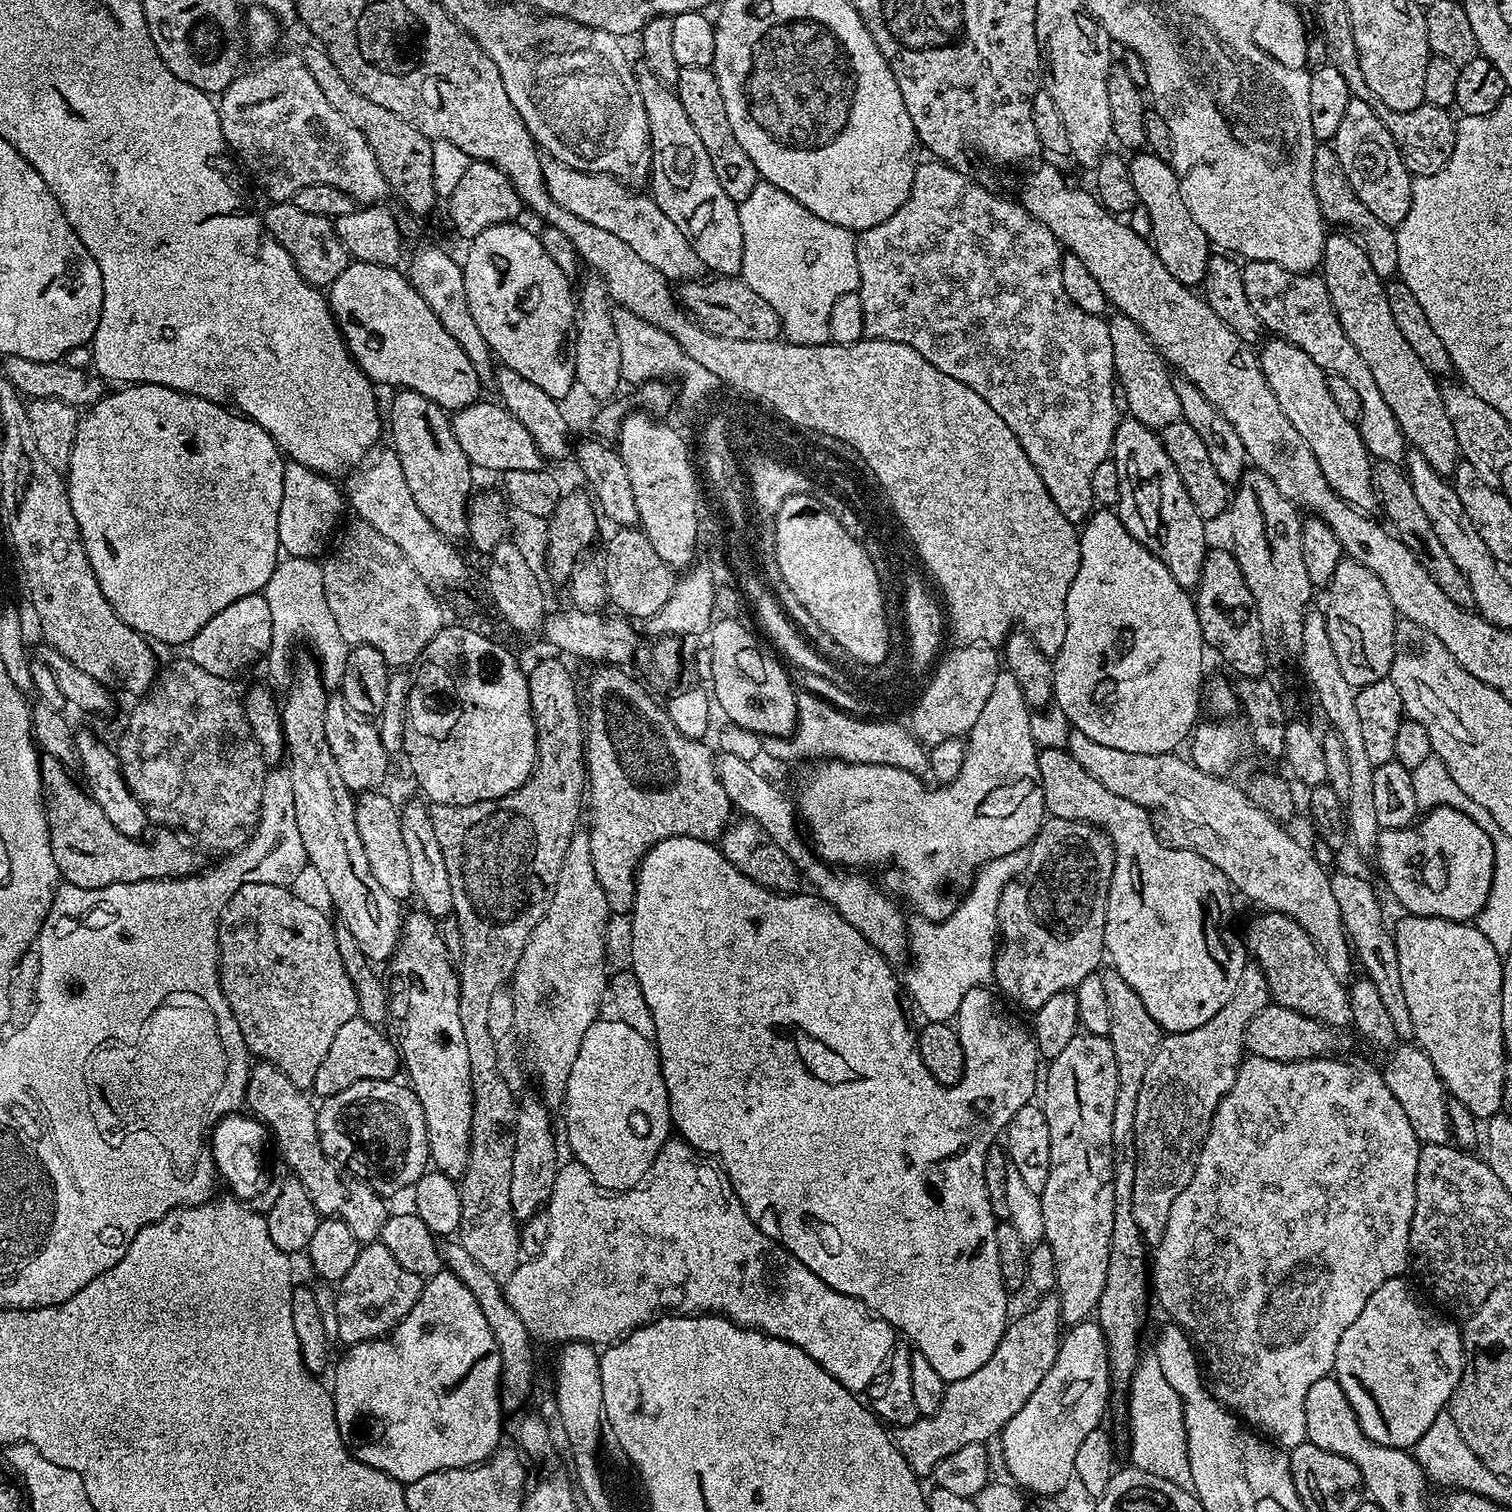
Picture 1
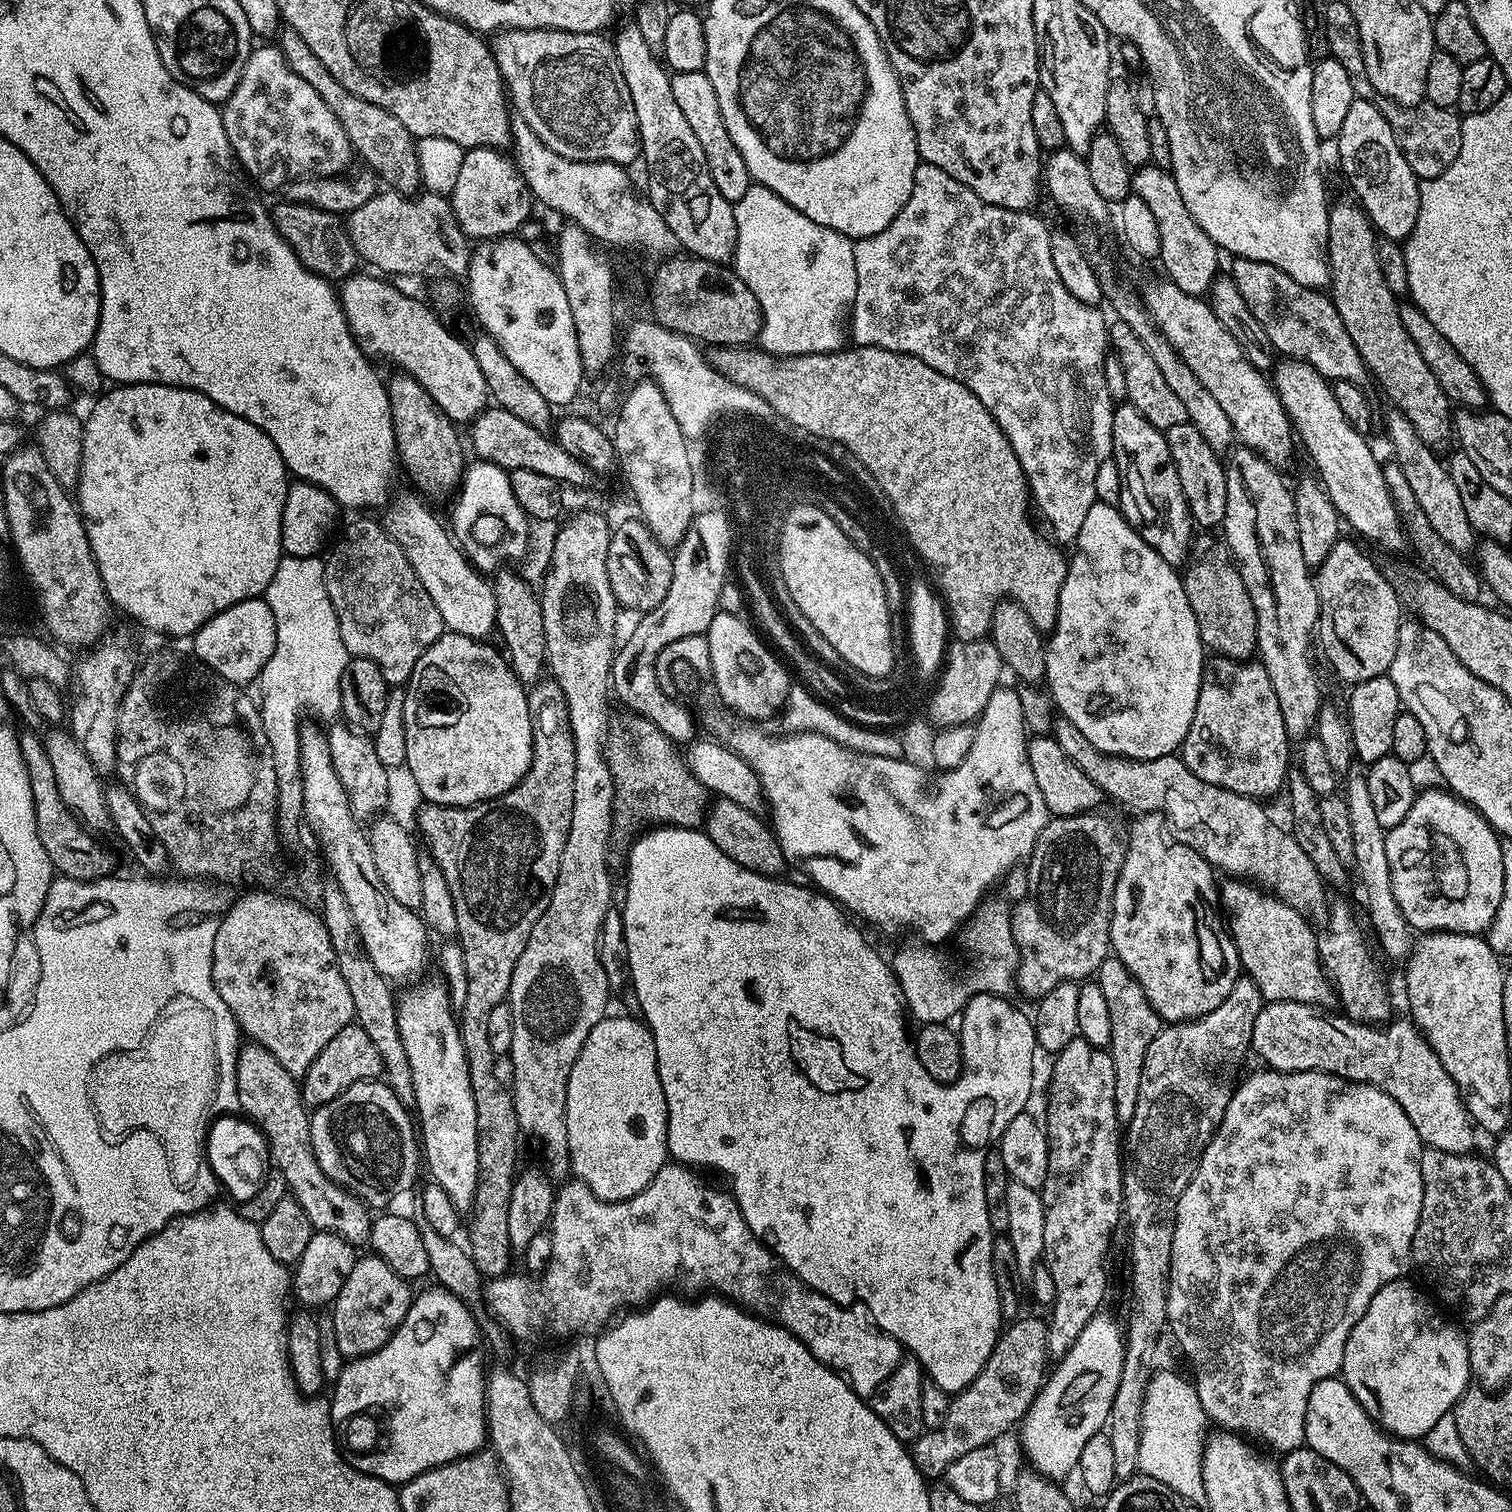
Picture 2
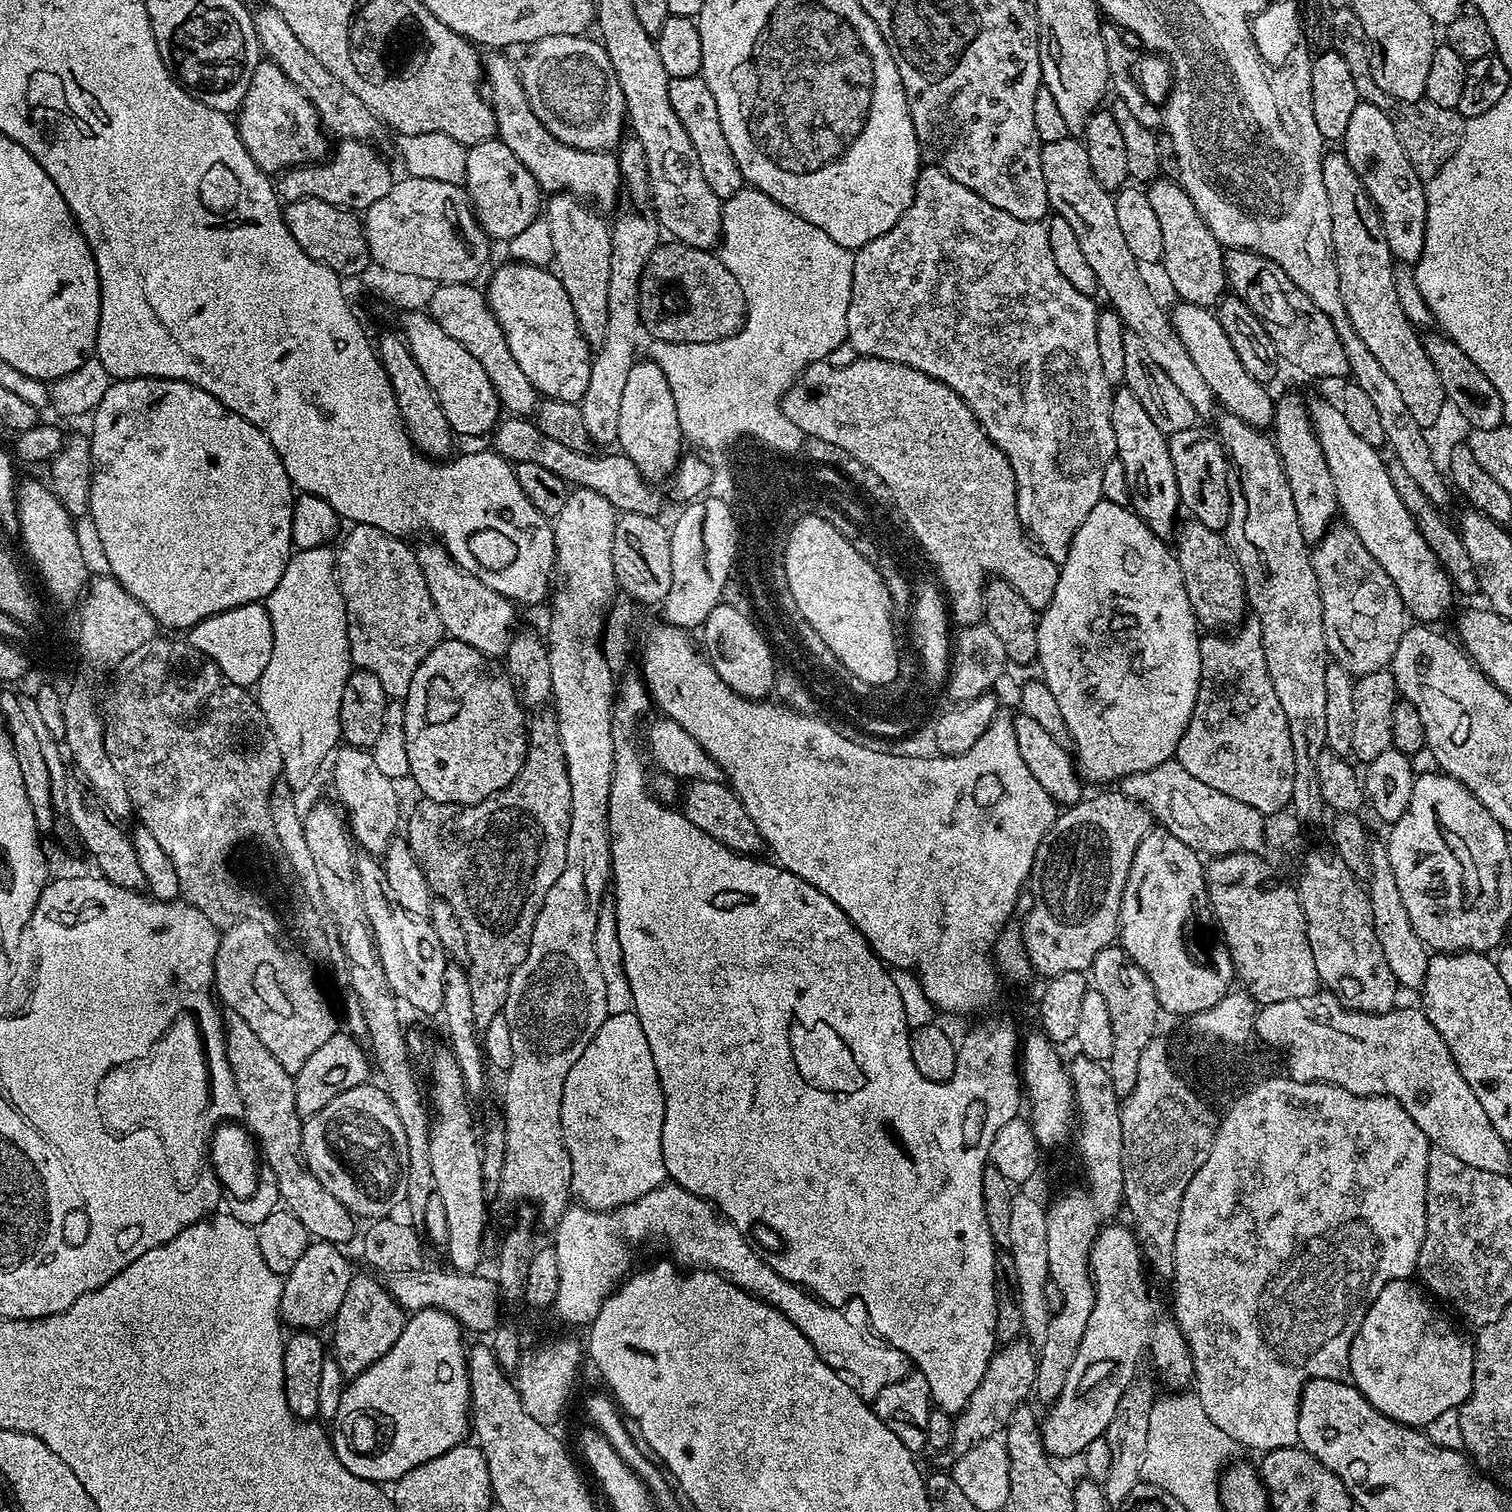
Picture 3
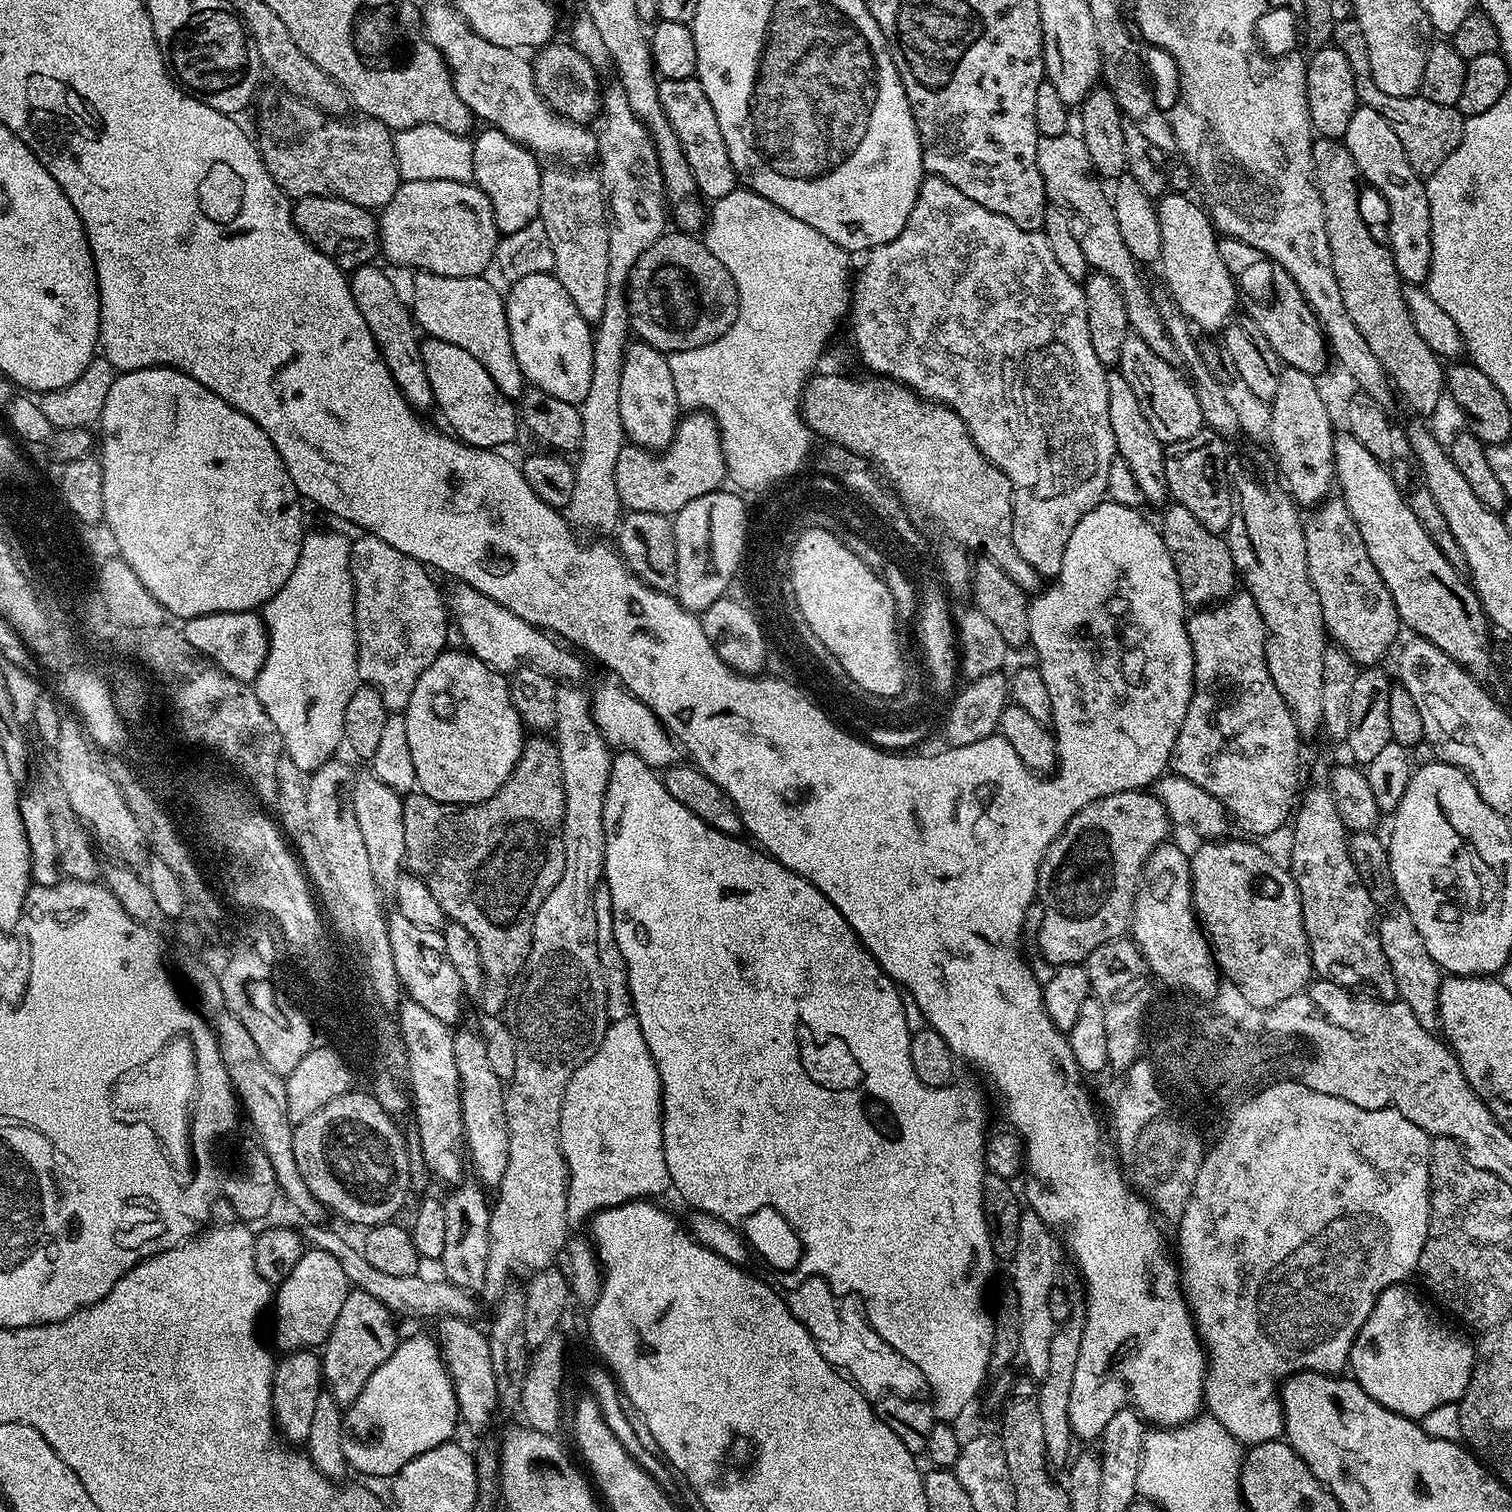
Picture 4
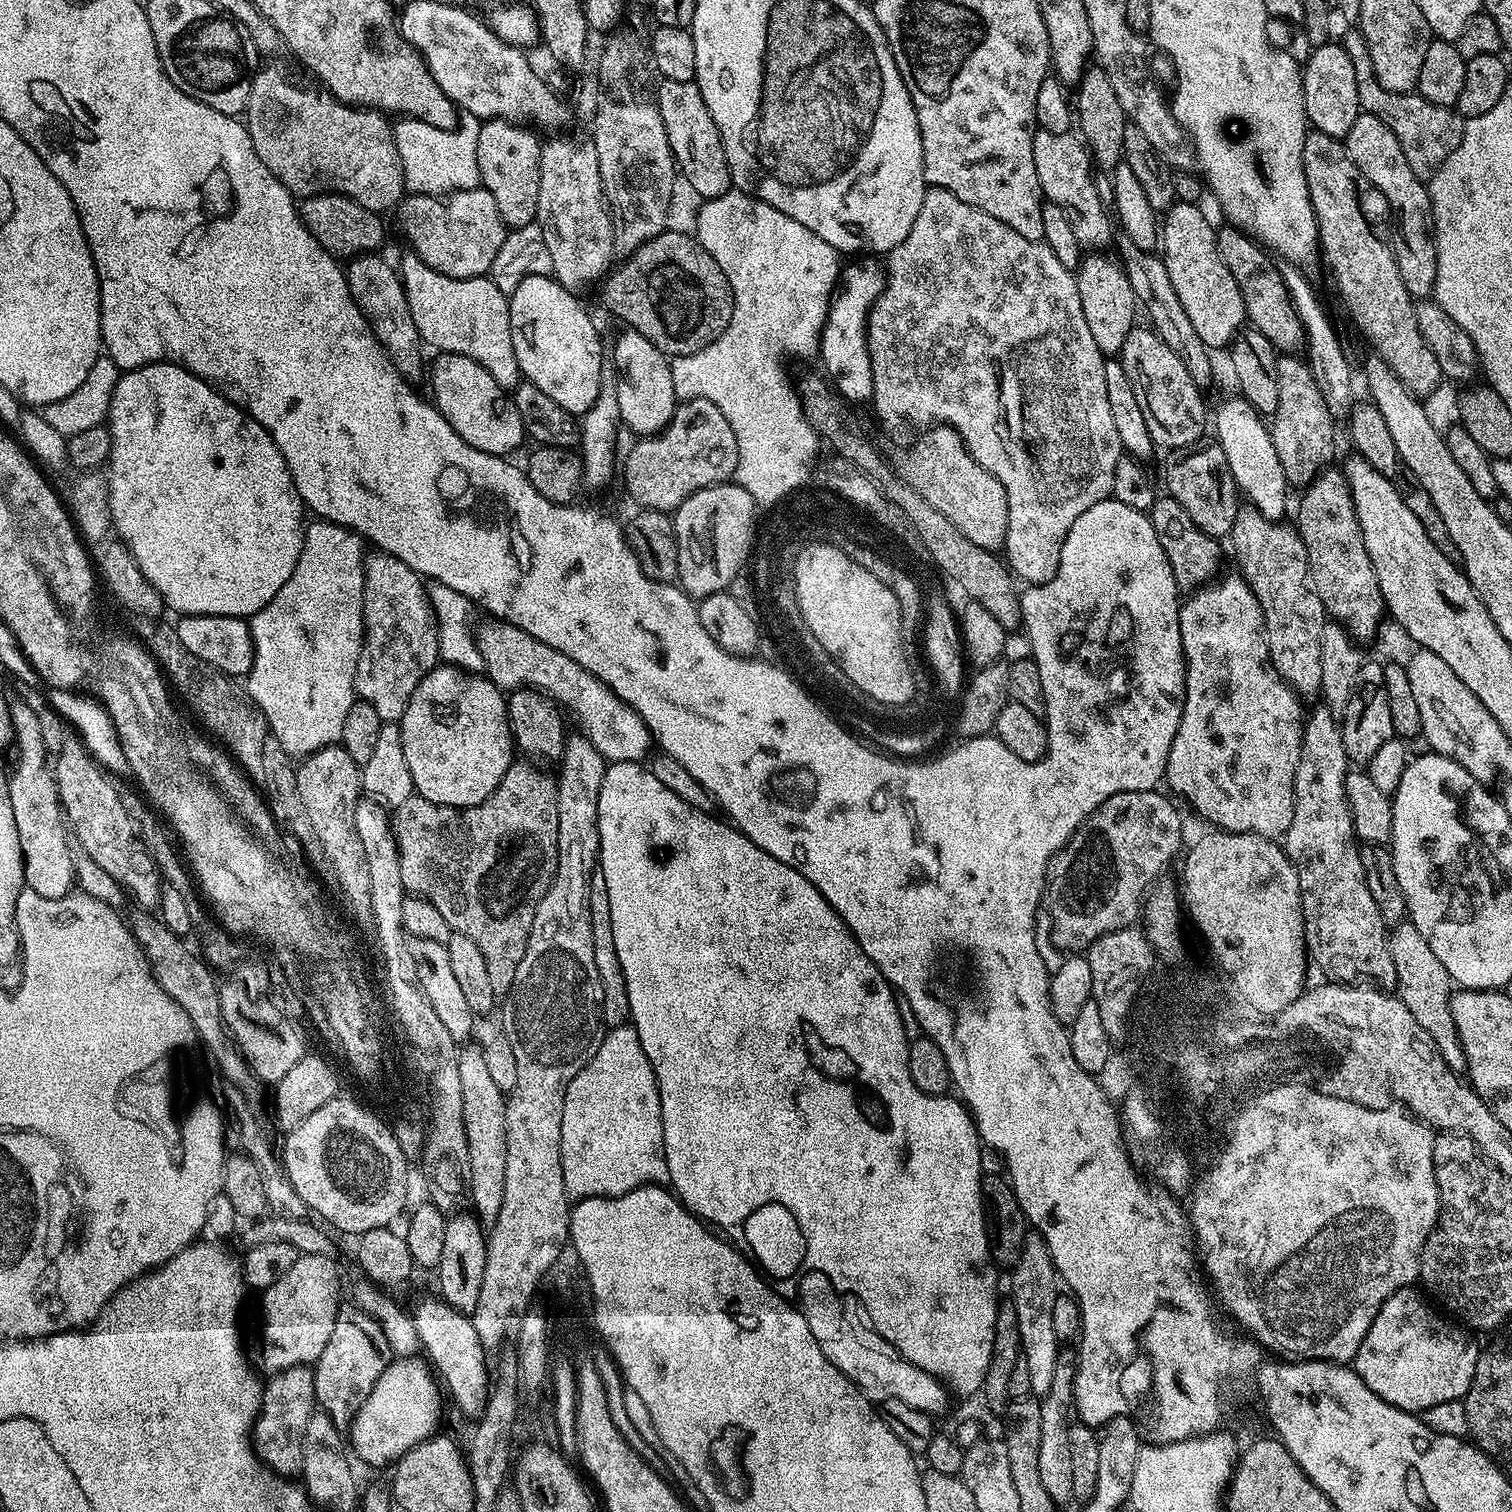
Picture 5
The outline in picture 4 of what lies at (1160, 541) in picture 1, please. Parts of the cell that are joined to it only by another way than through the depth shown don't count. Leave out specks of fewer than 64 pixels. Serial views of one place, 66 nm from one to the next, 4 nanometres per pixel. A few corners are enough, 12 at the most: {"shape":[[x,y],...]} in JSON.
{"shape":[[1108,373],[1110,430],[1145,501],[1169,499],[1165,445],[1130,382]]}

